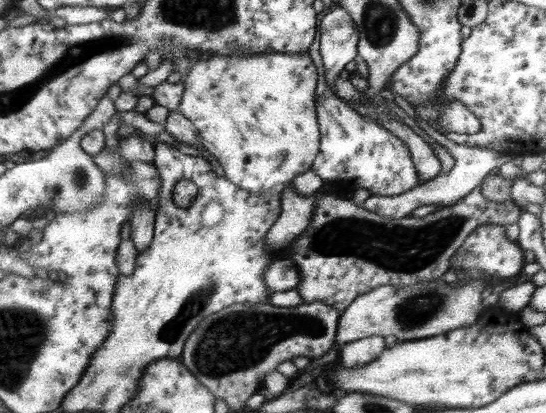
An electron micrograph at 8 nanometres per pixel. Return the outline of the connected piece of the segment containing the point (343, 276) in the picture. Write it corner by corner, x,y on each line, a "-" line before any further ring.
475,186
465,199
449,206
439,207
437,211
418,218
411,215
401,219
391,219
358,207
346,196
323,194
320,189
311,196
315,199
315,211
307,229
287,247
289,259
300,273
300,282
295,290
305,303
323,302
338,309
340,315
358,296
370,292
382,285
400,287
427,283
440,279
450,269
451,256
461,247
464,239
479,225
495,224
498,226
515,223
521,215
521,207
513,201
493,203
481,195
481,186

